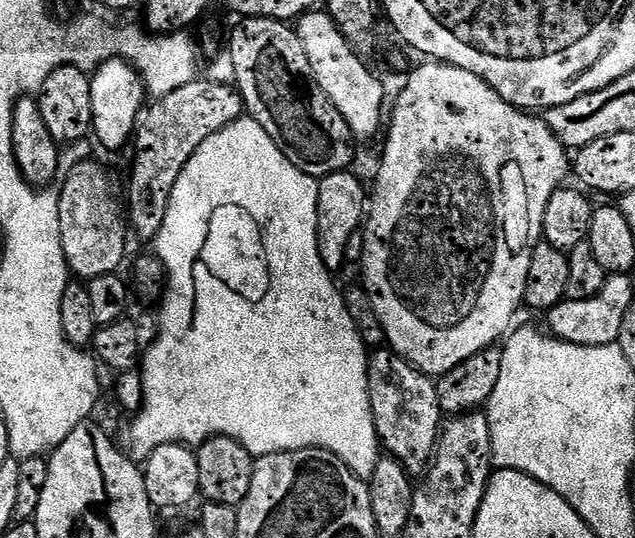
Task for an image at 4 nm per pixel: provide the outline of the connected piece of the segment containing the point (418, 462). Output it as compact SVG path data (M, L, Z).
M390 350L376 351L370 357L367 381L375 433L379 435L380 445L401 461L412 477L422 477L437 451L441 425L445 420L435 389L436 381Z

